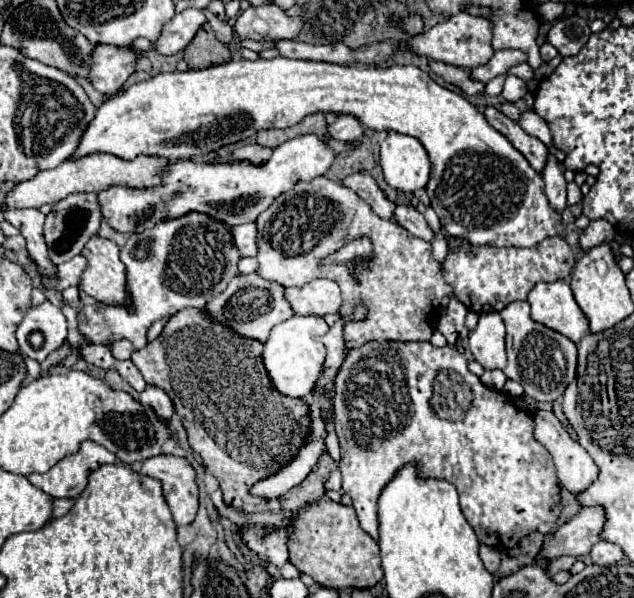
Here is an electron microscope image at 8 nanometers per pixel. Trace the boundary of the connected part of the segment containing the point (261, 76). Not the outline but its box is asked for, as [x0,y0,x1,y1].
[71,56,561,246]

